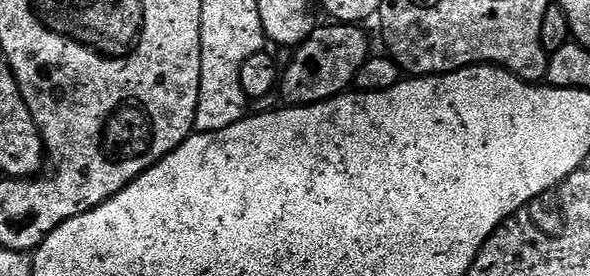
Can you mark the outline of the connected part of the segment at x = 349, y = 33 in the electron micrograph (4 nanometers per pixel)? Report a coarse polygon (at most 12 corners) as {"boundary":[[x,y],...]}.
{"boundary":[[359,24],[320,25],[281,74],[284,103],[352,89],[372,53]]}

